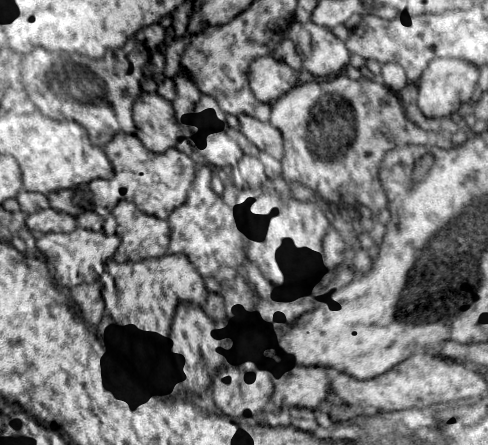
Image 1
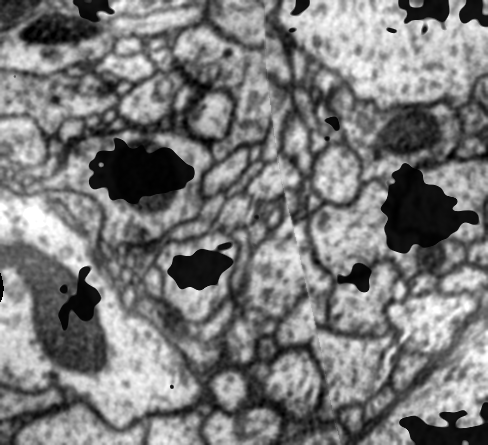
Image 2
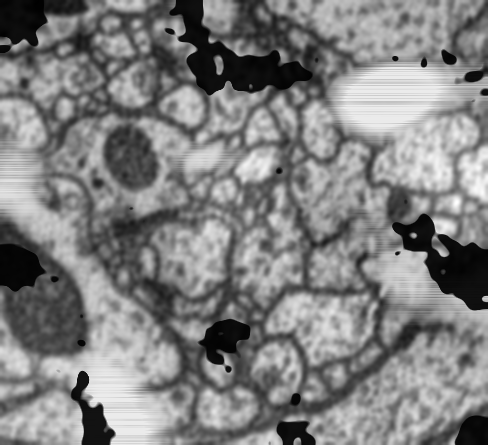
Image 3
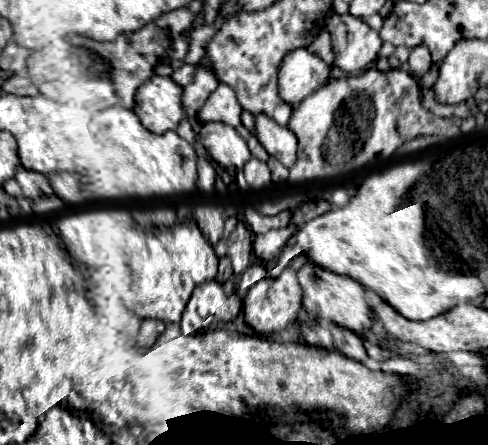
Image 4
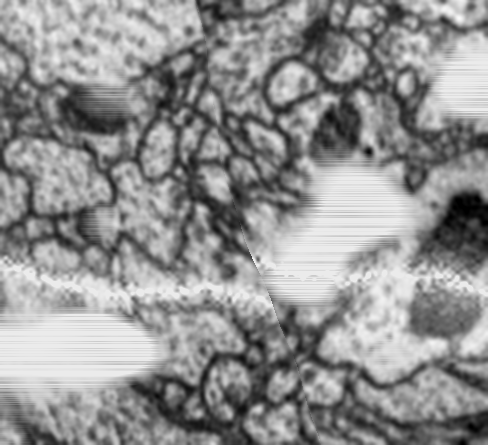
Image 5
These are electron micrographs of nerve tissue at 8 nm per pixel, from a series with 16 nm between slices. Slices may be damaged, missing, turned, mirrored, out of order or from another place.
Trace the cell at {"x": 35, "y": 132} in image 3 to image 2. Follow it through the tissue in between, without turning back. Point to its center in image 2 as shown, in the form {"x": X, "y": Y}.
{"x": 19, "y": 139}

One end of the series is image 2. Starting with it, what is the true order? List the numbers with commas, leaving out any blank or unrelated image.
2, 1, 4, 3, 5

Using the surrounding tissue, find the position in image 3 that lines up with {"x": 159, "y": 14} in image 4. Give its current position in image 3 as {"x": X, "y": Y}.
{"x": 315, "y": 34}

